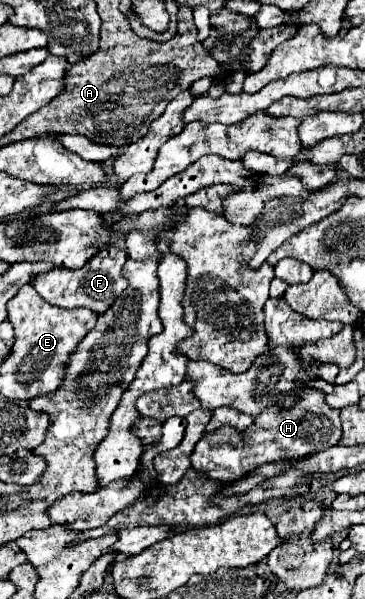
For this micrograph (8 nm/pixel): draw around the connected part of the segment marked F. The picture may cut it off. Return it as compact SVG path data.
M106 246L92 256L84 268L68 270L68 268L54 268L48 274L40 274L34 278L32 286L36 292L46 298L50 304L60 308L90 308L98 314L104 314L112 306L112 302L128 288L128 280L122 276L122 266L126 262L126 252L118 246Z

